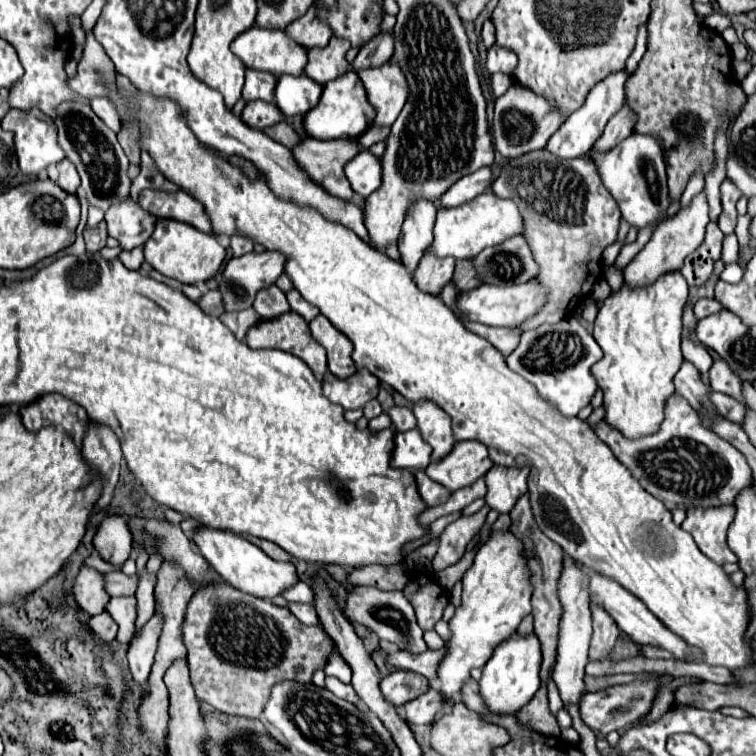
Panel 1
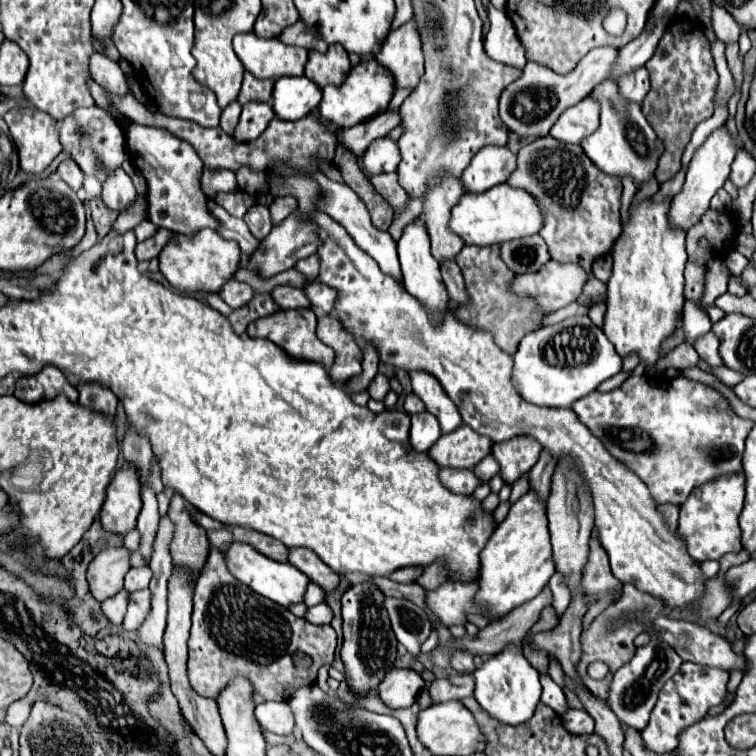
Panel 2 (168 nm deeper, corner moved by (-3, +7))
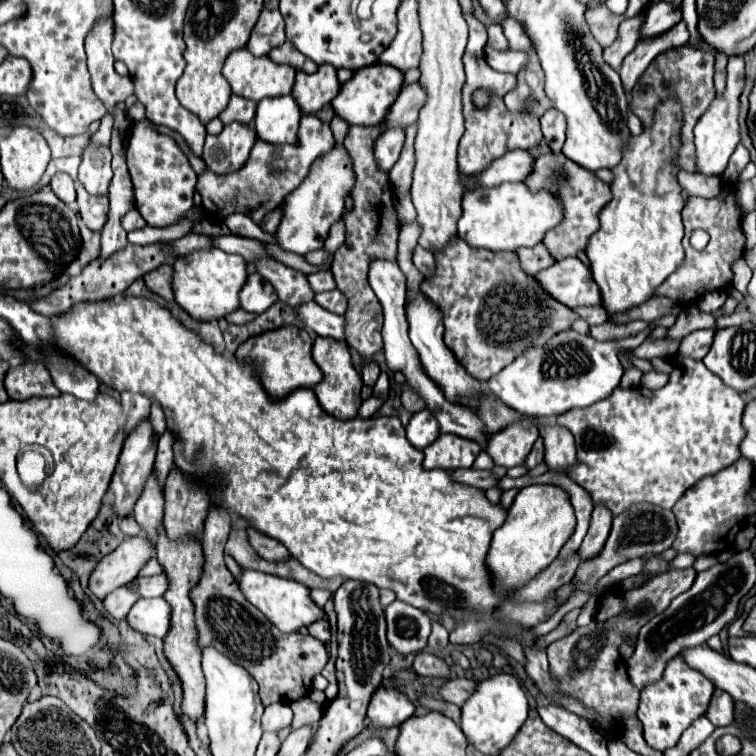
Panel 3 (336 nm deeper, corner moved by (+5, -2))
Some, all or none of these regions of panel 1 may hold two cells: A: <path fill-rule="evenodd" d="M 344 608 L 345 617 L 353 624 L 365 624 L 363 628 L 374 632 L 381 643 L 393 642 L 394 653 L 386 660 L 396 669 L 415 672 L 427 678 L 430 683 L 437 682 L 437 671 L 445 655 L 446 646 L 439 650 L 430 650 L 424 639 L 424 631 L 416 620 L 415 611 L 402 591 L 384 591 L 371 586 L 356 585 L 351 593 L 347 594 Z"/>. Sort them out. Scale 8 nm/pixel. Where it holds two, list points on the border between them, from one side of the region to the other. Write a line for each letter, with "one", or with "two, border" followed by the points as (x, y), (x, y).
A: two, border (395, 648), (413, 653), (422, 652), (427, 649)

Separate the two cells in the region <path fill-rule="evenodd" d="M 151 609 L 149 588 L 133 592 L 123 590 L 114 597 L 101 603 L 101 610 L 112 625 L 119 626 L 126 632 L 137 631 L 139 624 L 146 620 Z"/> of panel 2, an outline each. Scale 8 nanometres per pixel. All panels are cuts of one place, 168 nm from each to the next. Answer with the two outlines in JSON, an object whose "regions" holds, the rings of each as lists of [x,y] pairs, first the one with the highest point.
{"regions":[[[[149,588],[139,589],[128,594],[127,613],[121,628],[126,632],[137,631],[139,624],[146,620],[151,609],[151,592]]],[[[123,590],[114,595],[114,597],[106,599],[106,602],[101,603],[103,614],[112,625],[122,626],[123,619],[127,613],[128,594],[128,591]]]]}

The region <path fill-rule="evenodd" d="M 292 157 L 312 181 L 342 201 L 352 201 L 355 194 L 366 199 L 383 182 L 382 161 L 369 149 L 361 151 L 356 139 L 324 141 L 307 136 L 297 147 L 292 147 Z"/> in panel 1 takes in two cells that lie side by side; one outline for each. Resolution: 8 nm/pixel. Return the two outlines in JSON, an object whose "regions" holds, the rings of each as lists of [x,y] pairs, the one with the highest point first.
{"regions":[[[[305,137],[297,147],[292,147],[292,157],[300,165],[300,169],[305,170],[312,181],[323,186],[332,197],[337,197],[342,201],[352,201],[354,190],[349,185],[344,173],[347,162],[362,152],[356,139],[338,139],[331,141],[316,140]]],[[[369,149],[363,150],[347,162],[344,173],[354,193],[364,199],[375,192],[383,182],[382,161],[375,154],[371,154]]]]}

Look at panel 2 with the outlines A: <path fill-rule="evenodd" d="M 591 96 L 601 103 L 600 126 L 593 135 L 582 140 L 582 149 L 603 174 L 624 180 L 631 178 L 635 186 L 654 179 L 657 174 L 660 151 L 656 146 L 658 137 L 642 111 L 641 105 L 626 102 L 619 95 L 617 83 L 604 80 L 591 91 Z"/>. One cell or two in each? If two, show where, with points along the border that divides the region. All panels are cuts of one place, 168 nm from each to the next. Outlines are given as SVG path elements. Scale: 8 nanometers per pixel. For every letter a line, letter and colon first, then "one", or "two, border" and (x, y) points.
A: one

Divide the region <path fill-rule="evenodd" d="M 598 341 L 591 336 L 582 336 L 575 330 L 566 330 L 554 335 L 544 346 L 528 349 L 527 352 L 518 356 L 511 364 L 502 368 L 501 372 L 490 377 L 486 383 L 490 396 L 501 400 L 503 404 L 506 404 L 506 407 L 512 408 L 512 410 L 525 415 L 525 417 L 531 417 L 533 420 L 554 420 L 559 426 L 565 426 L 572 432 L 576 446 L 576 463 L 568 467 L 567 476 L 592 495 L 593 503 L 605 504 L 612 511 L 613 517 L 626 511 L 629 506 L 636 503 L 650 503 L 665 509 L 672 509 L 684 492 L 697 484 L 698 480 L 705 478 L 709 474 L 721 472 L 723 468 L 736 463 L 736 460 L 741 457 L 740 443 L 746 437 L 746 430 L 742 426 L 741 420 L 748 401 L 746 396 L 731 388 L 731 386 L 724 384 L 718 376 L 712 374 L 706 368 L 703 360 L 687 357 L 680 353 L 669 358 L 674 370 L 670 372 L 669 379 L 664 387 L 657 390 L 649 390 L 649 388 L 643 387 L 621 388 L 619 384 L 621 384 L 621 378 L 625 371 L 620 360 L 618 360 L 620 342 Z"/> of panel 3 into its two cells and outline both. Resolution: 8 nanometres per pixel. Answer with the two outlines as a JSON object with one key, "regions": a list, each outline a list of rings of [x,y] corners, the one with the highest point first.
{"regions":[[[[566,330],[547,344],[533,347],[487,380],[490,396],[533,420],[555,417],[605,400],[621,384],[624,371],[618,360],[620,342],[598,342],[594,337]]],[[[680,353],[669,359],[672,366],[674,366],[674,370],[670,372],[669,379],[664,387],[657,390],[649,390],[649,388],[643,387],[629,389],[618,387],[605,400],[599,400],[599,402],[585,408],[572,409],[572,411],[564,412],[564,414],[554,418],[555,423],[568,428],[575,439],[576,463],[568,467],[567,476],[592,495],[593,503],[605,504],[612,511],[613,517],[626,511],[629,506],[636,503],[650,503],[665,509],[672,509],[684,492],[697,484],[698,480],[705,478],[709,474],[721,472],[723,468],[729,467],[730,464],[735,464],[736,460],[741,457],[740,443],[746,437],[746,430],[742,426],[741,419],[748,398],[740,394],[736,389],[731,388],[731,386],[724,384],[718,376],[712,374],[706,368],[703,360],[687,357]]]]}

